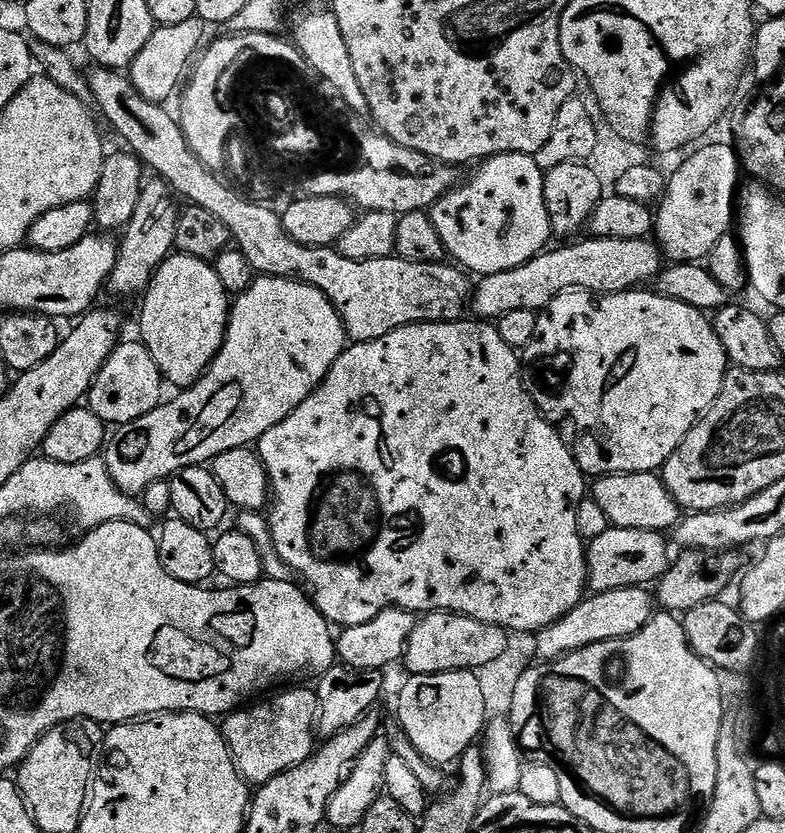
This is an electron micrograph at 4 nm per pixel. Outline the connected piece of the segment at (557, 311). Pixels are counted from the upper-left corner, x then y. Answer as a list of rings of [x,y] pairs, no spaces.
[[[571,288],[566,290],[562,294],[555,296],[549,303],[542,309],[542,311],[536,317],[536,333],[534,338],[529,342],[527,346],[522,350],[522,375],[524,378],[524,386],[528,390],[529,396],[532,397],[537,408],[540,409],[540,415],[545,420],[560,426],[563,425],[563,420],[568,419],[570,423],[576,427],[576,444],[574,440],[574,451],[576,454],[576,461],[578,466],[583,470],[589,477],[599,478],[602,476],[617,476],[620,472],[656,472],[657,470],[663,469],[665,462],[670,458],[670,454],[674,454],[674,450],[678,450],[678,446],[686,438],[686,434],[690,434],[692,427],[699,422],[701,416],[705,416],[707,412],[712,409],[713,402],[718,398],[718,394],[722,391],[722,382],[726,378],[728,369],[730,367],[730,361],[726,350],[722,346],[722,342],[718,342],[718,334],[716,333],[715,323],[705,313],[699,312],[694,306],[686,306],[686,302],[674,302],[674,298],[666,298],[660,296],[654,290],[629,290],[626,292],[614,292],[611,294],[600,294],[596,295],[588,292],[584,288]]]

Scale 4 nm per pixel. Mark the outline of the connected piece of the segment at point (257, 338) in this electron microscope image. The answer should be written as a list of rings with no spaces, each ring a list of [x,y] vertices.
[[[260,276],[245,292],[235,297],[228,313],[228,328],[224,345],[212,359],[211,368],[191,388],[175,393],[173,400],[165,399],[150,414],[129,424],[121,424],[111,433],[102,459],[114,486],[125,496],[143,497],[146,486],[168,480],[184,468],[207,465],[226,450],[255,445],[278,422],[282,422],[326,378],[330,366],[346,347],[344,324],[334,306],[309,284],[286,278]]]

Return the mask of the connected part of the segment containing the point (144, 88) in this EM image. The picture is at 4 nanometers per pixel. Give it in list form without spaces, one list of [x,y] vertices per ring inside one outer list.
[[[199,18],[178,22],[178,26],[161,24],[152,31],[150,42],[142,46],[138,58],[134,58],[134,62],[130,65],[132,85],[136,87],[138,94],[142,94],[142,98],[155,104],[164,104],[172,95],[172,99],[177,95],[194,57],[205,43],[204,31],[206,31],[206,25]]]

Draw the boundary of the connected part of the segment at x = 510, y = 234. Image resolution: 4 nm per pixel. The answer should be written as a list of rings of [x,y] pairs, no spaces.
[[[507,152],[501,156],[489,156],[477,168],[480,169],[469,180],[467,177],[438,203],[433,204],[430,215],[434,230],[442,240],[445,253],[449,257],[453,256],[451,259],[461,269],[469,273],[477,272],[477,277],[483,278],[490,274],[502,274],[506,270],[514,270],[530,262],[549,247],[548,239],[553,239],[554,233],[550,226],[550,214],[546,214],[545,172],[538,166],[535,156],[527,156],[521,152]]]

